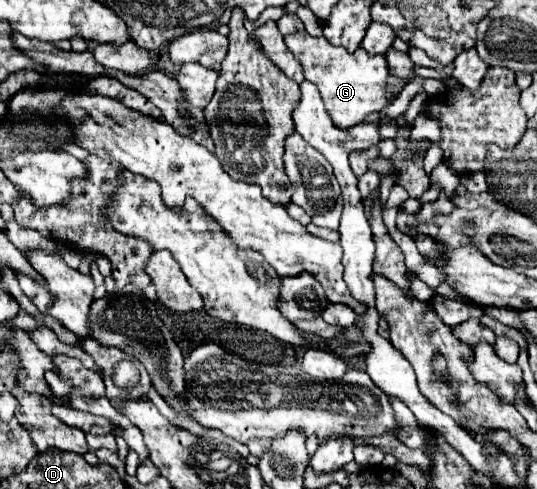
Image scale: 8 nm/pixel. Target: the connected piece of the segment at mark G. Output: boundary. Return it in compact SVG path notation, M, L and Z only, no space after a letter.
M290 34L284 38L288 50L302 62L304 78L314 82L322 94L326 112L334 120L334 124L342 130L352 128L366 120L368 114L380 112L392 100L386 98L386 80L390 76L390 66L386 64L386 56L370 56L366 50L358 48L354 54L344 48L332 46L324 36L314 38L310 34Z

